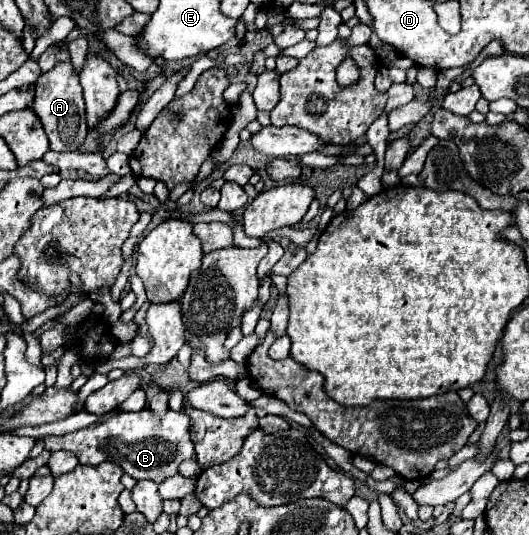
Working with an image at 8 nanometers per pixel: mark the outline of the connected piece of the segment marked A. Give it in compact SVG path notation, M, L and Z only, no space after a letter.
M61 63L53 67L49 73L41 75L35 83L35 115L41 119L41 125L47 133L51 151L65 153L65 151L79 151L87 137L87 123L83 119L85 115L85 103L83 93L79 85L79 77L73 75L71 63Z

